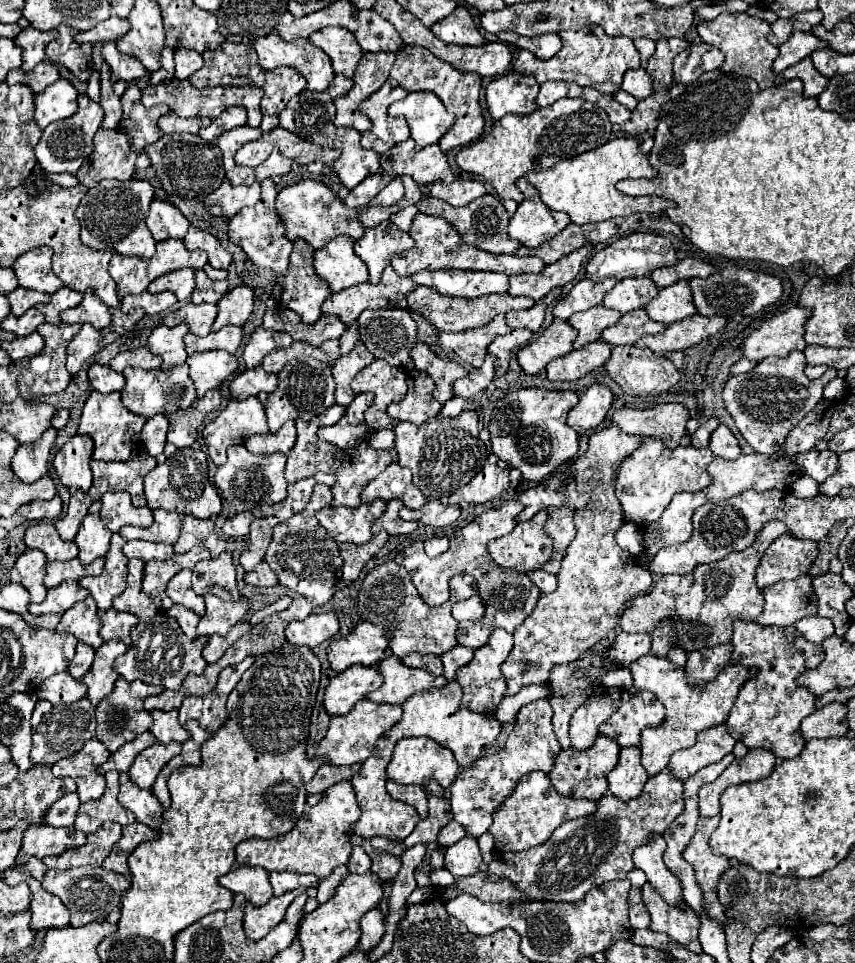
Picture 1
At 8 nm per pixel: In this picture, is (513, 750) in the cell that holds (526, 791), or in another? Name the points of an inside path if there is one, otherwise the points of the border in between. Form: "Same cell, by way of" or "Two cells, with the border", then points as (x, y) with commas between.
Two cells, with the border (488, 832), (490, 825), (493, 823), (494, 811), (514, 792), (518, 781), (521, 781), (522, 777), (534, 771), (542, 771), (542, 773), (547, 774)

